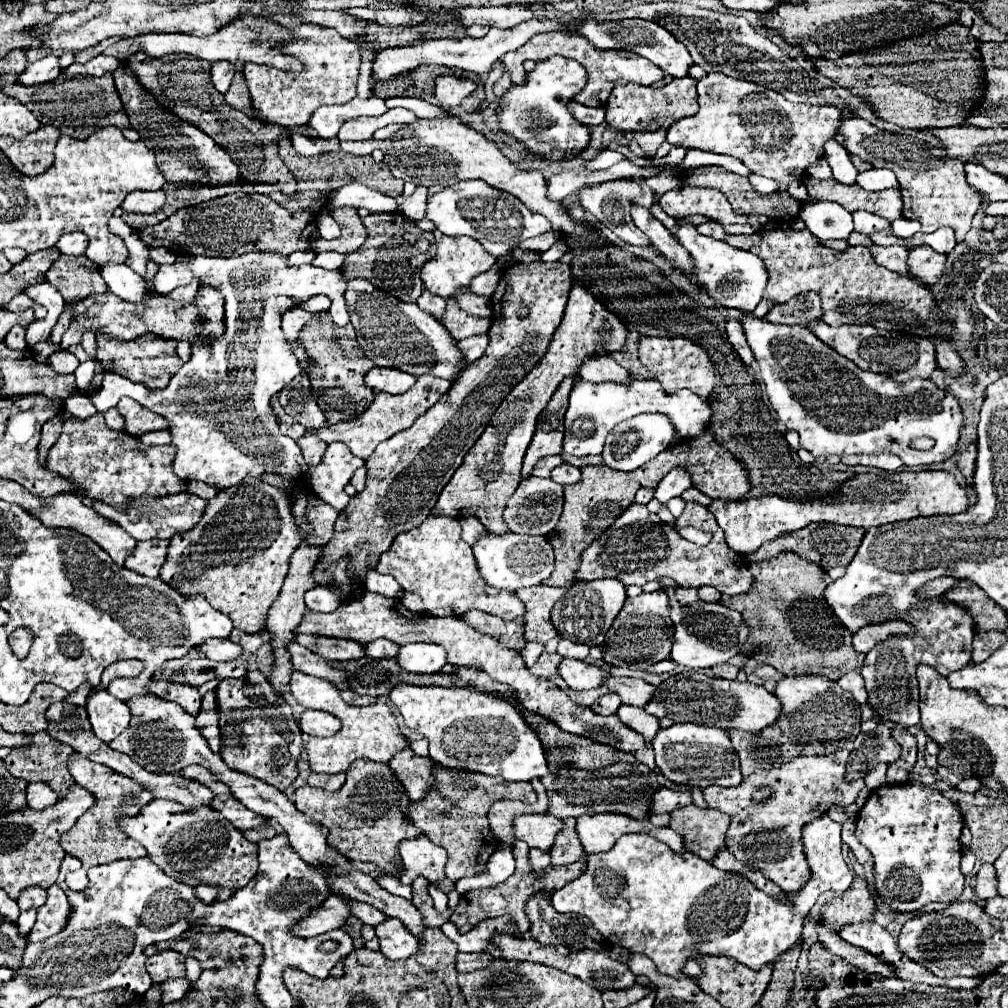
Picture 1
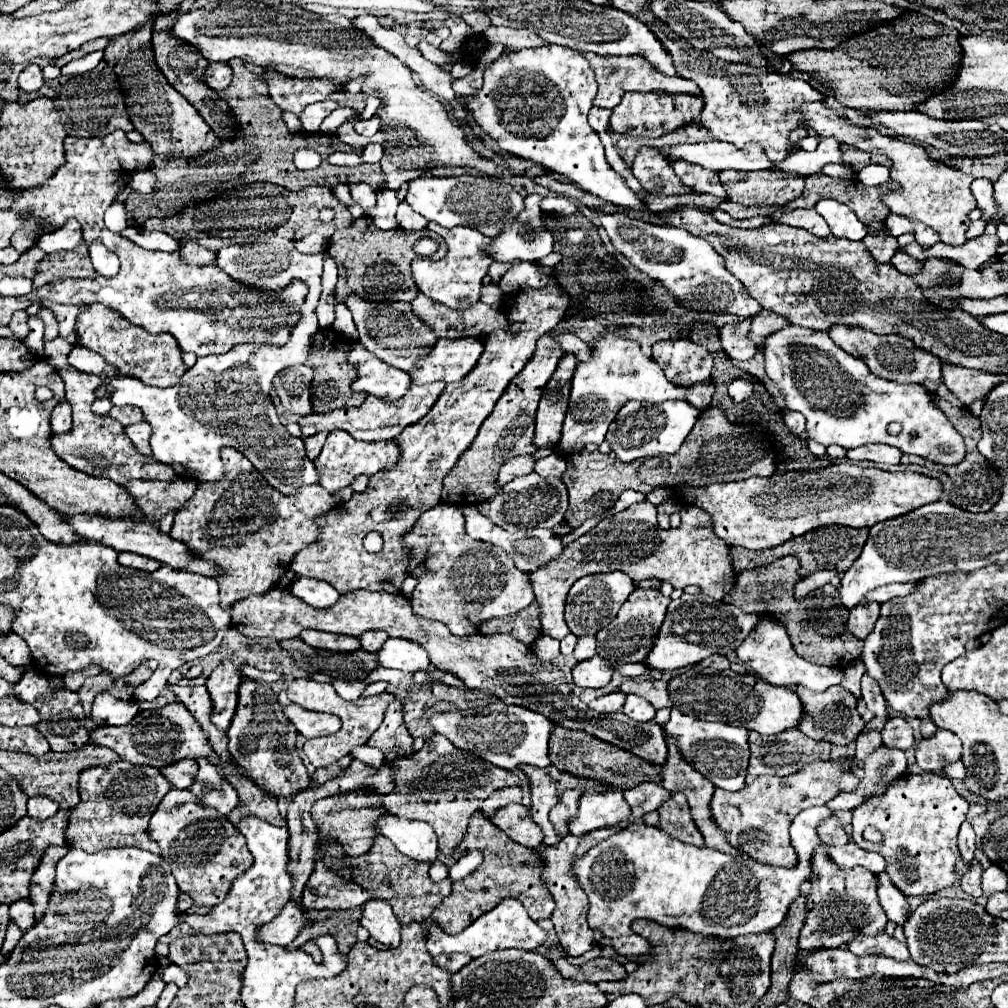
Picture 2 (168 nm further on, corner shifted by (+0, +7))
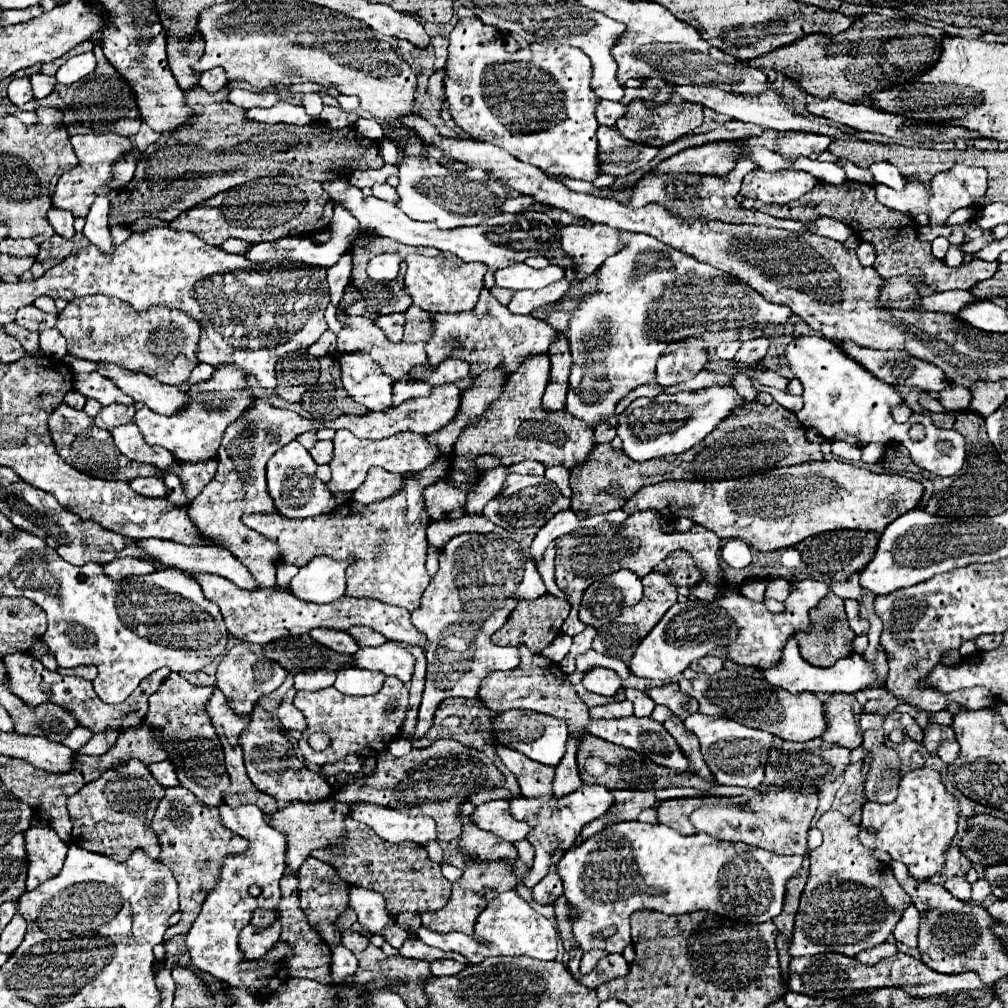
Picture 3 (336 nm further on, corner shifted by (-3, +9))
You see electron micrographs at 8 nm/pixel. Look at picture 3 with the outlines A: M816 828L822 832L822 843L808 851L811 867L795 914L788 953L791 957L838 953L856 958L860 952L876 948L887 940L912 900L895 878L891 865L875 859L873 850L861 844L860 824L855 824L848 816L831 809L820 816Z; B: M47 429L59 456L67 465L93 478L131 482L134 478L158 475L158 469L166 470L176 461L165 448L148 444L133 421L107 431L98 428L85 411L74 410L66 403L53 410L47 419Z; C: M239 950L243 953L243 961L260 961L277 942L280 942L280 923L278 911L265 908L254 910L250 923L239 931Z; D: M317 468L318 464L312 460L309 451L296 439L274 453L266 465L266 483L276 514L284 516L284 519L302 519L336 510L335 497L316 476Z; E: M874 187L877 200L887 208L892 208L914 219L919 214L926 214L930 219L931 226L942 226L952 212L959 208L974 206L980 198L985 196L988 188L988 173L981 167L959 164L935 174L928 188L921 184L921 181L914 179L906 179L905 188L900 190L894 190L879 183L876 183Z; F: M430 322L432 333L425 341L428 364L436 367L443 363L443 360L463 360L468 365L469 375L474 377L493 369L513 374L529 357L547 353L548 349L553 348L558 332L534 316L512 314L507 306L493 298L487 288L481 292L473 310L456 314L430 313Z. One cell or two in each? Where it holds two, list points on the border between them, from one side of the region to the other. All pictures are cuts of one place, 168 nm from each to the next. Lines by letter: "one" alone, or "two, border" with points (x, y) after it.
A: one
B: two, border (109, 431), (114, 445), (128, 459), (141, 463), (150, 463), (157, 469)
C: two, border (277, 918), (269, 927), (264, 929), (257, 929), (249, 923)
D: one
E: one
F: one

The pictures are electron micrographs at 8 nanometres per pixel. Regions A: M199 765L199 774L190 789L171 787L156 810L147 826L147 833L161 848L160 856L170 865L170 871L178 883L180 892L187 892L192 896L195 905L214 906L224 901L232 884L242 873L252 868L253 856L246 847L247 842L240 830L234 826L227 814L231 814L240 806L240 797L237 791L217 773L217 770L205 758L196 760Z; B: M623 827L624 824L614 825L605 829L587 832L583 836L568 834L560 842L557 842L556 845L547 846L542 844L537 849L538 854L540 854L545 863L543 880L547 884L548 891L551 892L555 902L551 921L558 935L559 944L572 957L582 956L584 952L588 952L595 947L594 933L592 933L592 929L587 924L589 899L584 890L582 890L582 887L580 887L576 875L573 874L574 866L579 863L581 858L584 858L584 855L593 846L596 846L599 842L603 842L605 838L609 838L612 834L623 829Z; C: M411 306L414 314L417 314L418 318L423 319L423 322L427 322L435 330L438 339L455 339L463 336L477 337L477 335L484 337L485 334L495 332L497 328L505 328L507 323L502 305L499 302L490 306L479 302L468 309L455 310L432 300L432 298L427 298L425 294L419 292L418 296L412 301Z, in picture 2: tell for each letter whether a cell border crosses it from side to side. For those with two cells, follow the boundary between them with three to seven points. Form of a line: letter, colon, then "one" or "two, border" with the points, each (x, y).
A: two, border (190, 789), (189, 791), (203, 804), (213, 807), (223, 815), (226, 815)
B: one
C: one

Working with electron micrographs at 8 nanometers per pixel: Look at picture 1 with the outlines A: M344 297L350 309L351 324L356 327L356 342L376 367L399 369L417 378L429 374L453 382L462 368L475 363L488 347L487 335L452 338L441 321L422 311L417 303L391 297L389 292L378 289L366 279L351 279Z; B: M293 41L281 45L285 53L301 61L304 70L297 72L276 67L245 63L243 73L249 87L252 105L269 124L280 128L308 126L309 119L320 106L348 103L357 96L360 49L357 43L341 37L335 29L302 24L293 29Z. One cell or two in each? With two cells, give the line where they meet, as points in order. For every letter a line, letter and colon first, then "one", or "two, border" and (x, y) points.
A: two, border (458, 339), (456, 345), (462, 355), (462, 367)
B: one

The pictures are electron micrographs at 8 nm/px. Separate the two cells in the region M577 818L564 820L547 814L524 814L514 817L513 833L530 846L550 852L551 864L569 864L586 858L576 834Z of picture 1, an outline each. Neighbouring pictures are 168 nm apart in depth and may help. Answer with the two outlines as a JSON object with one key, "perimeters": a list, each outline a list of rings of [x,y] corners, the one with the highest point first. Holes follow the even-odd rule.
{"perimeters":[[[[547,814],[518,815],[513,820],[515,839],[544,852],[550,851],[560,829],[563,829],[563,820]]],[[[568,817],[563,820],[563,829],[557,833],[550,848],[551,864],[569,864],[586,858],[585,851],[576,834],[577,818]]]]}

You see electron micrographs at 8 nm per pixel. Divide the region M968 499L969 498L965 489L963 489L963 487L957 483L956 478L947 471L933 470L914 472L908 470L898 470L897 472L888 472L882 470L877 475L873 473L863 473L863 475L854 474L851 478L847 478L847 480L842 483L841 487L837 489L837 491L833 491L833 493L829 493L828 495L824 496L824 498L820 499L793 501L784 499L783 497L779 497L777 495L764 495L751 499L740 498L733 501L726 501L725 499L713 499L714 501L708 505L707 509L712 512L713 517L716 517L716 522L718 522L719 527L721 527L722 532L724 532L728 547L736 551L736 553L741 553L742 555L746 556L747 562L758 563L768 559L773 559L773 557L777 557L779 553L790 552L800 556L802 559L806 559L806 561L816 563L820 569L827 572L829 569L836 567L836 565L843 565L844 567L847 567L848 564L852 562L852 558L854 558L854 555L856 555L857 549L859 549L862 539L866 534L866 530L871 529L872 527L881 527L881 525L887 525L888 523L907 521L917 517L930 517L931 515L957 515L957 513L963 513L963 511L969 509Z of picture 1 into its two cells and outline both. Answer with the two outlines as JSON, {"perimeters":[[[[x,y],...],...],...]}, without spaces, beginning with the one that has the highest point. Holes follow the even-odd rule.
{"perimeters":[[[[906,471],[854,474],[841,487],[820,499],[793,501],[777,495],[764,495],[733,501],[713,499],[707,507],[716,517],[730,549],[747,555],[780,535],[793,533],[811,523],[834,523],[861,529],[881,527],[931,515],[957,515],[969,509],[968,496],[956,478],[947,471]]],[[[827,522],[811,523],[799,531],[786,533],[772,541],[767,541],[767,543],[761,545],[760,549],[745,556],[747,562],[758,563],[773,559],[779,553],[790,552],[800,556],[802,559],[806,559],[806,561],[816,563],[820,569],[827,572],[829,569],[836,567],[836,565],[847,567],[852,562],[854,555],[856,555],[865,534],[866,530],[861,528]]]]}

